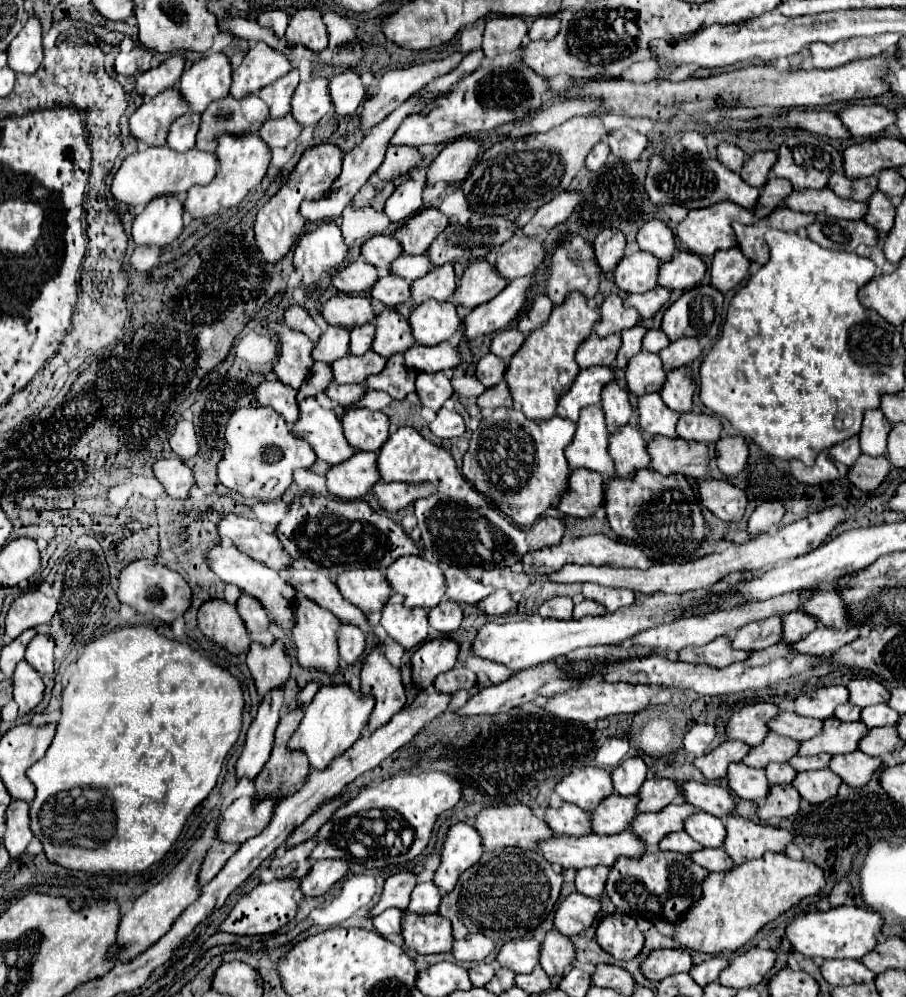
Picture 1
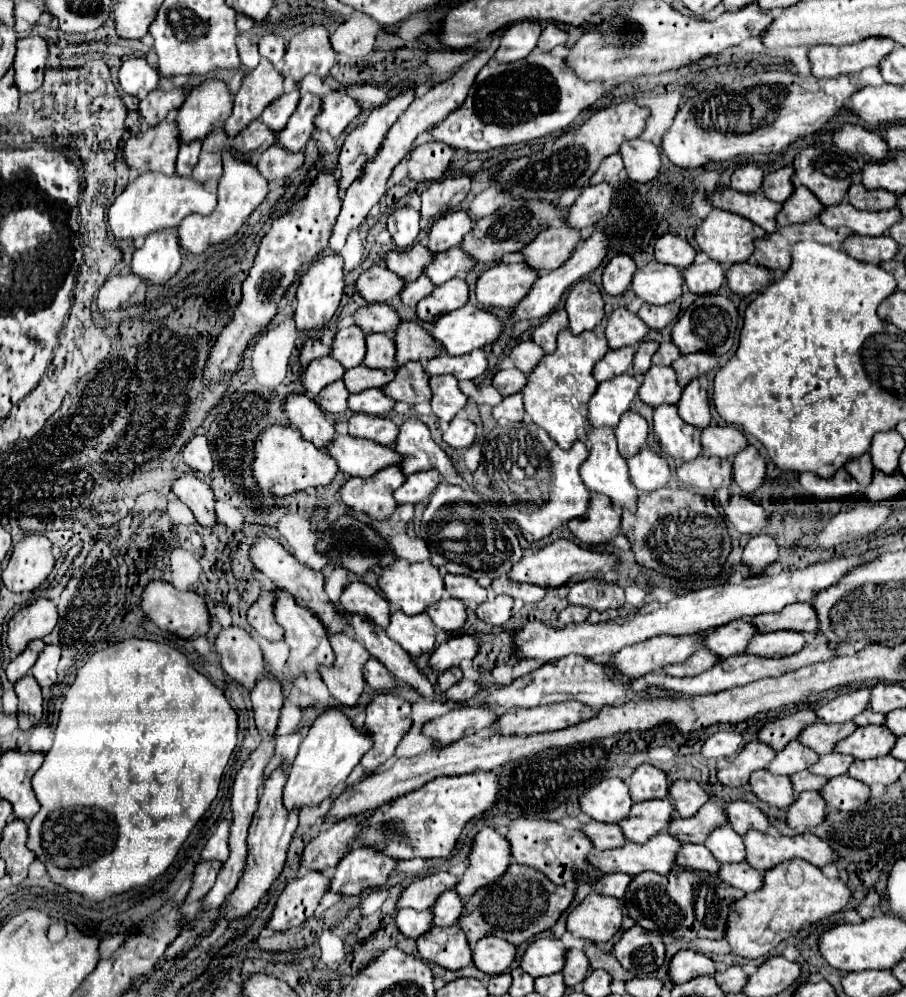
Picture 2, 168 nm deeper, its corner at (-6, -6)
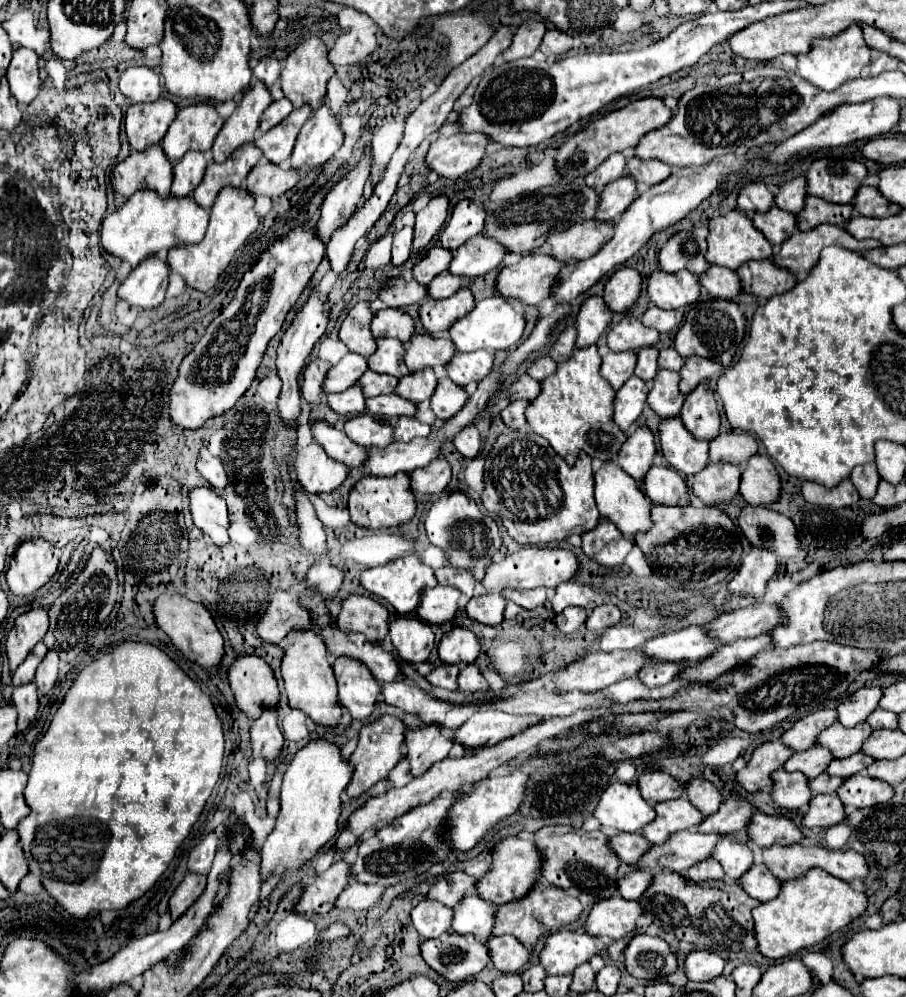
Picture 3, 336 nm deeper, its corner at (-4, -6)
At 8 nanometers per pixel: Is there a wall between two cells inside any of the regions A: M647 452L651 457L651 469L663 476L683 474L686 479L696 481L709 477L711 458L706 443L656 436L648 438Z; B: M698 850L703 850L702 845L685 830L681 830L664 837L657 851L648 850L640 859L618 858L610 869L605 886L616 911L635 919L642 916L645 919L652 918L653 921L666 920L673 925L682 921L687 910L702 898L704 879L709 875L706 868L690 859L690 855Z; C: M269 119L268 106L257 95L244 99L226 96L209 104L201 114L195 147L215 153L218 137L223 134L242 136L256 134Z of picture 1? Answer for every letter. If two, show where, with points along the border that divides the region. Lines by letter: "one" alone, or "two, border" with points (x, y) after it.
A: one
B: two, border (658, 850), (677, 851), (689, 856)
C: one

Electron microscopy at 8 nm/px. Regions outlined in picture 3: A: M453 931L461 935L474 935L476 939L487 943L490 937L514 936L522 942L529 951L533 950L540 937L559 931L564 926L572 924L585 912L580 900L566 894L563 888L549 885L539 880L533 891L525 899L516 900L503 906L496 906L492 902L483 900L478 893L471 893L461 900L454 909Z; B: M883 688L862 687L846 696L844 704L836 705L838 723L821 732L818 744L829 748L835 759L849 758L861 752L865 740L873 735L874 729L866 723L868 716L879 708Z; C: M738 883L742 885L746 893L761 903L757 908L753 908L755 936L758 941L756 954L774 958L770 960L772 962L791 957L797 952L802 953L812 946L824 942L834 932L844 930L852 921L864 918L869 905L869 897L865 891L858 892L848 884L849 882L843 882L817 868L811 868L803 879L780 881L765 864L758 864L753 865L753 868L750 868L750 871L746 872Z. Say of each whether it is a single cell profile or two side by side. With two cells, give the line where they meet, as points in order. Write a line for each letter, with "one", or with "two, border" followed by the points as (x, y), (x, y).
A: two, border (497, 906), (491, 932), (492, 936)
B: two, border (838, 723), (847, 726), (865, 723)
C: two, border (783, 881), (780, 891), (772, 899), (761, 903)

